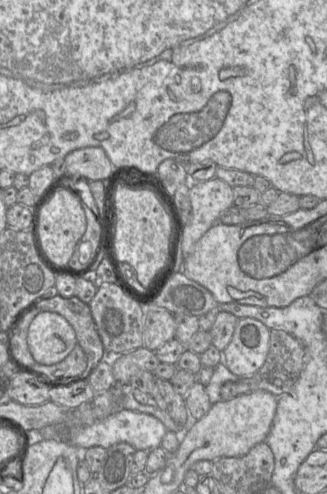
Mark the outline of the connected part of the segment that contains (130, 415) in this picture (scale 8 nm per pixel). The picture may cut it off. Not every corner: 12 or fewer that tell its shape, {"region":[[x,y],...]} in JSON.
{"region":[[122,408],[92,424],[68,426],[80,450],[127,442],[136,450],[161,445],[165,425]]}

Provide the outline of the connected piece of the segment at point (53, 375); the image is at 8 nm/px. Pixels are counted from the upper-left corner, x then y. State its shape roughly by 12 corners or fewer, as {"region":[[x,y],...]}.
{"region":[[56,295],[25,317],[45,311],[63,316],[78,344],[59,363],[34,372],[48,381],[92,373],[107,353],[89,305]]}

